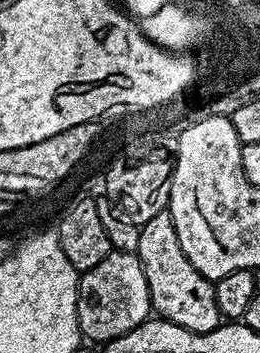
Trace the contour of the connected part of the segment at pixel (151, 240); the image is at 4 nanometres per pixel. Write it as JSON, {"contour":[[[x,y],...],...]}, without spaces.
{"contour":[[[168,212],[151,216],[139,232],[137,259],[143,264],[147,276],[149,304],[158,319],[187,328],[196,334],[206,334],[222,325],[223,319],[215,302],[215,285],[203,276],[187,260],[183,248],[179,248],[179,236],[175,236],[175,224]]]}

